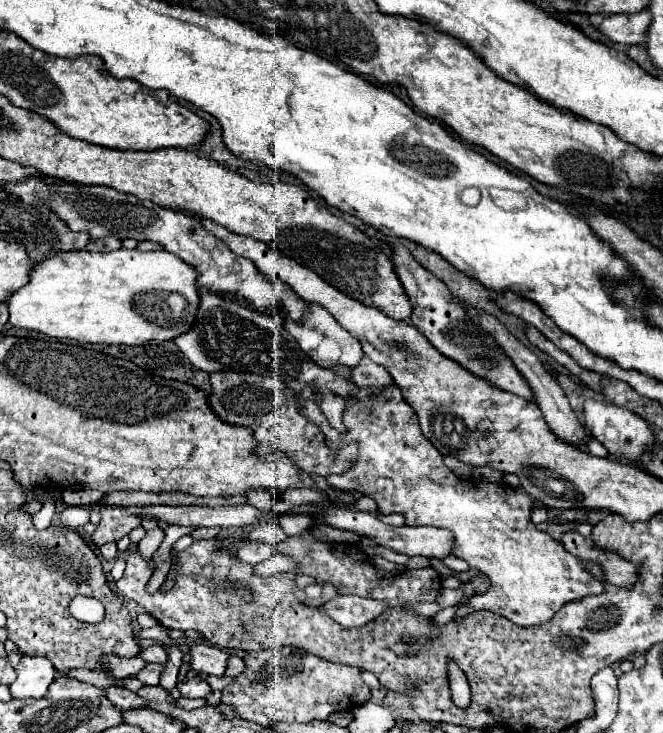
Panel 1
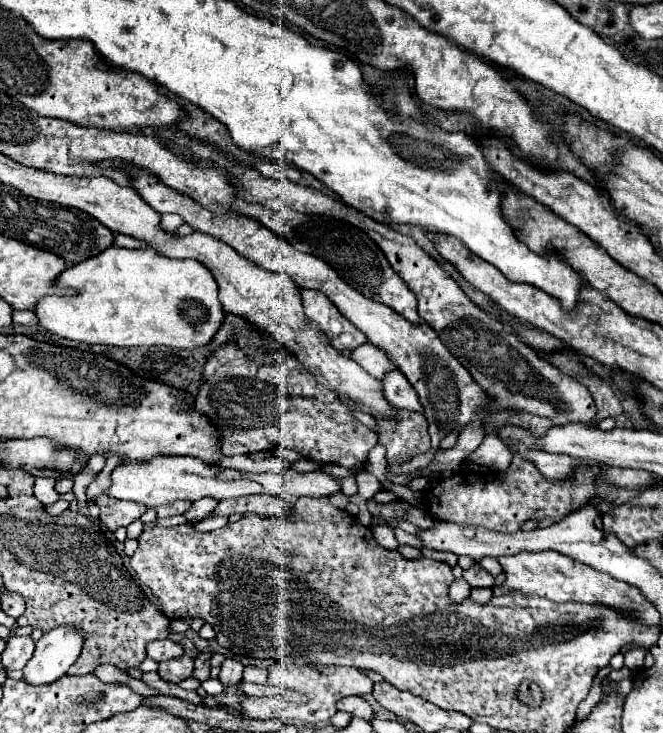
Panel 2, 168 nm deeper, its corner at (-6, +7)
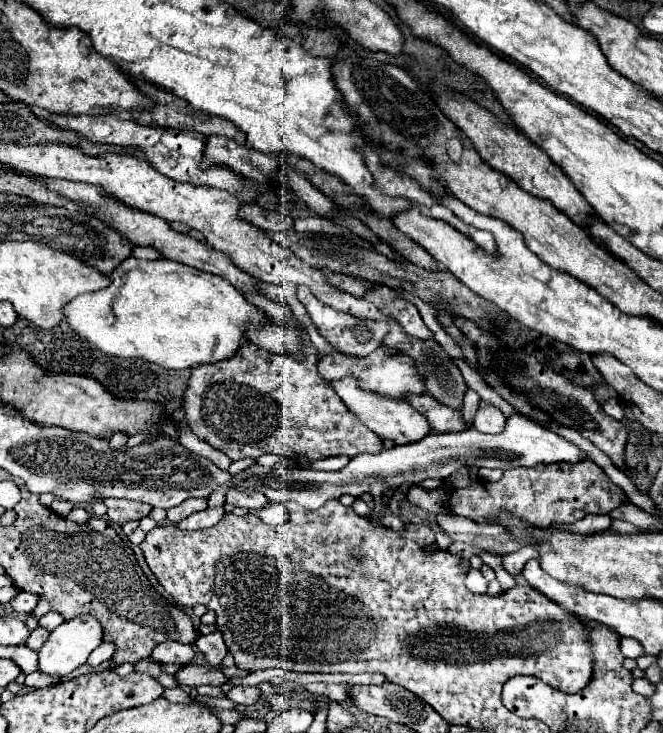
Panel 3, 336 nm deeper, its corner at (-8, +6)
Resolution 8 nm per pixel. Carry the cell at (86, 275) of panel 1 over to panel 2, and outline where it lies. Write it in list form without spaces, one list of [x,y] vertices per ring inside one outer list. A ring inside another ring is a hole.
[[[111,245],[111,249],[105,249],[87,261],[67,267],[57,277],[55,285],[77,289],[79,293],[43,297],[33,313],[47,331],[73,341],[121,347],[167,345],[173,349],[195,349],[207,345],[223,321],[223,307],[219,305],[217,283],[211,277],[211,271],[205,265],[199,265],[199,261],[159,257],[155,249],[121,249]]]

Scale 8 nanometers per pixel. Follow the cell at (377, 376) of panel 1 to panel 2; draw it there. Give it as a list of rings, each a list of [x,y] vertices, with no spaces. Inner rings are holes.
[[[397,369],[385,373],[383,379],[381,379],[381,385],[383,385],[385,399],[393,407],[403,407],[403,409],[411,409],[411,411],[423,411],[415,389],[409,385],[407,377],[403,377],[403,373],[399,373]]]

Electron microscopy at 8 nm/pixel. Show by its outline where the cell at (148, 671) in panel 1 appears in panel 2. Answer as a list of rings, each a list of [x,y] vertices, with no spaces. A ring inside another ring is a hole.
[[[185,655],[185,657],[179,657],[179,659],[163,661],[163,663],[159,663],[157,673],[159,673],[159,677],[165,679],[165,681],[179,683],[179,681],[191,677],[191,673],[193,673],[193,659],[189,659],[189,657]]]

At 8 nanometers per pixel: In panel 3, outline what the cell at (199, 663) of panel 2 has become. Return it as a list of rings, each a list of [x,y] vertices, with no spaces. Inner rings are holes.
[[[215,630],[215,632],[207,634],[207,636],[199,636],[195,644],[197,644],[199,650],[205,654],[205,658],[207,658],[207,662],[209,662],[211,666],[215,666],[215,668],[221,666],[221,660],[223,660],[223,656],[227,654],[227,646],[225,646],[223,636],[221,636],[219,630]]]

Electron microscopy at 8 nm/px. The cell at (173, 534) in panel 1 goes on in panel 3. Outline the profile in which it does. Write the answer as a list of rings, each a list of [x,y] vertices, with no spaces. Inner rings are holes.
[[[229,488],[225,494],[225,502],[239,506],[239,508],[249,508],[249,510],[259,510],[267,504],[267,498],[259,490],[245,490],[245,488]]]

